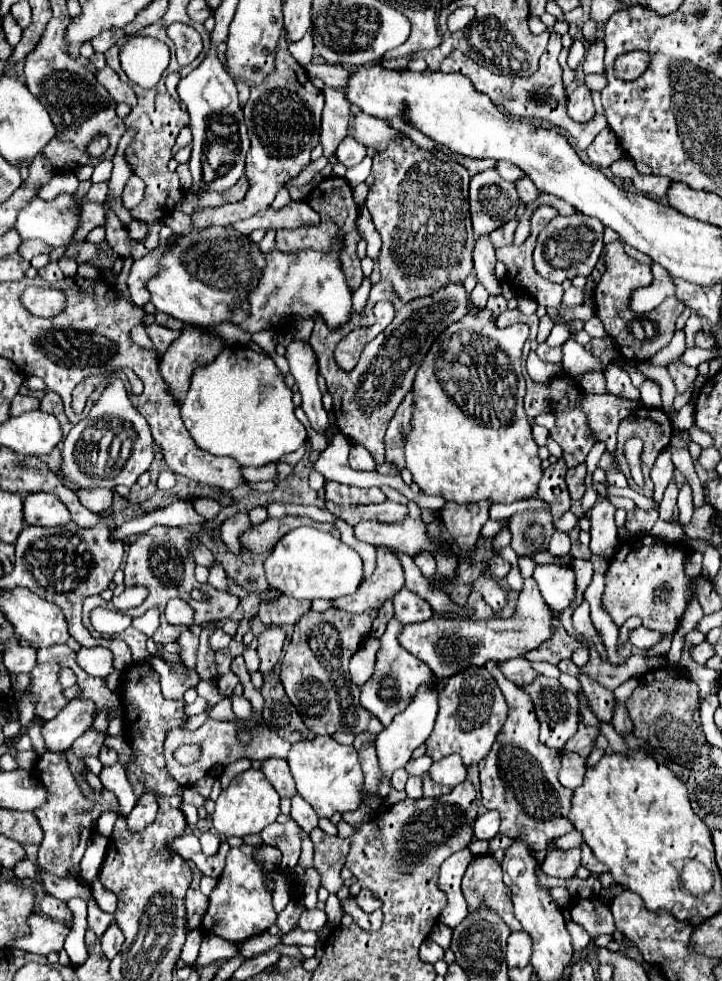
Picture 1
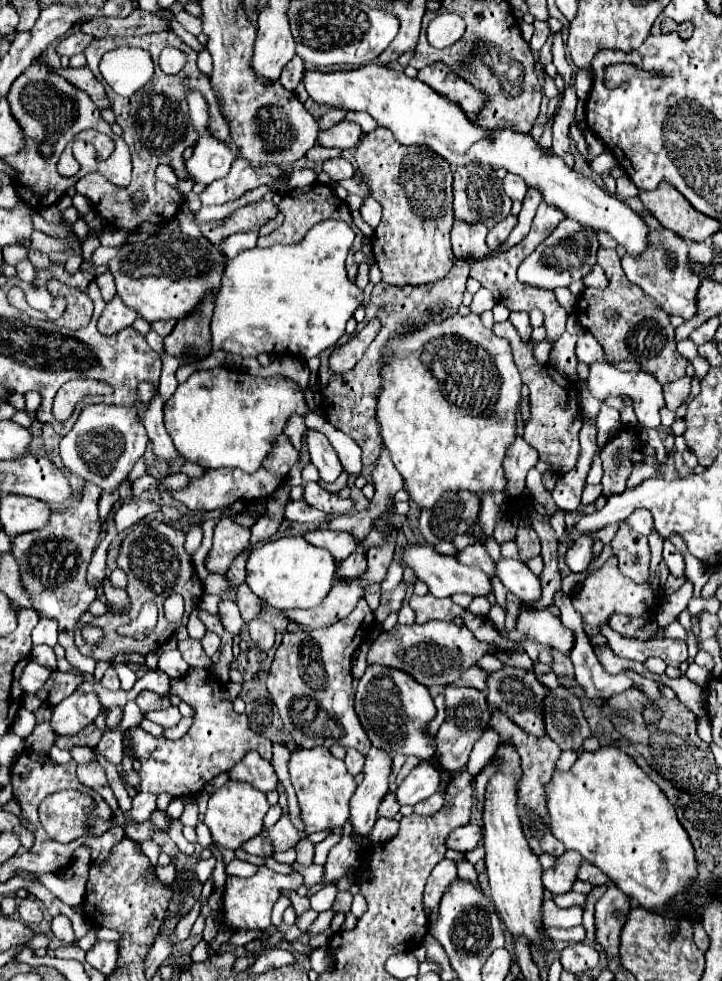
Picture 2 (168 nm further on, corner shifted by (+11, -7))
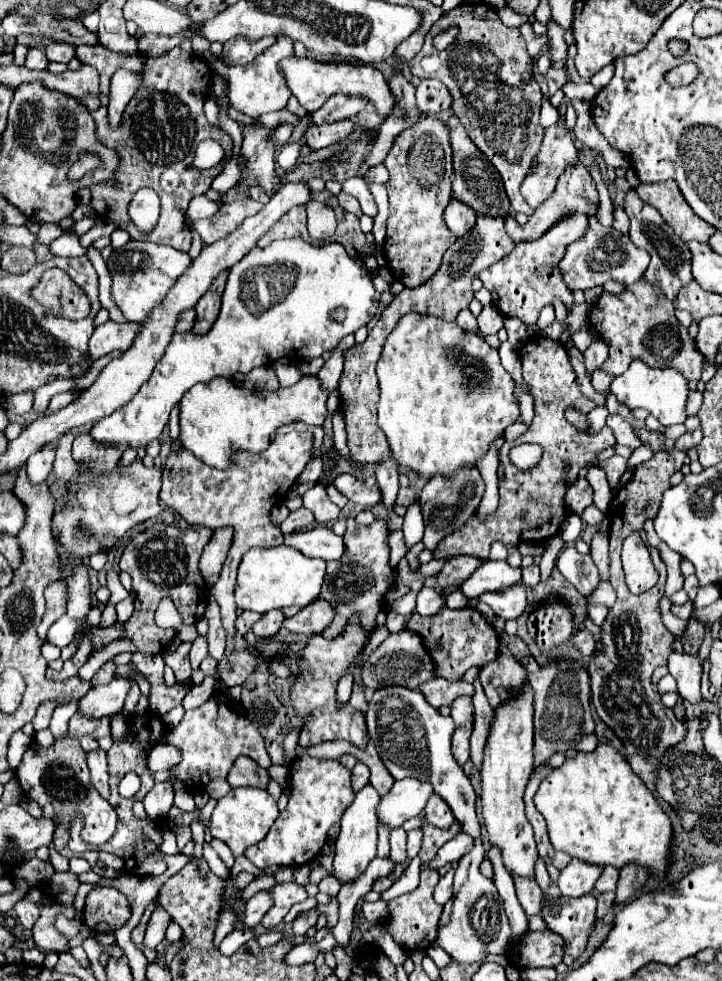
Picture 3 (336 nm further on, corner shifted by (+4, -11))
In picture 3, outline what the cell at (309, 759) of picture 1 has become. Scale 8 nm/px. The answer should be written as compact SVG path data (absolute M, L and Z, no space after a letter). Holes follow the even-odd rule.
M309 754L293 758L289 764L289 804L279 814L269 834L255 846L245 850L245 858L257 868L285 866L295 868L309 864L327 842L329 828L341 820L345 808L353 802L351 772L339 760L317 760Z

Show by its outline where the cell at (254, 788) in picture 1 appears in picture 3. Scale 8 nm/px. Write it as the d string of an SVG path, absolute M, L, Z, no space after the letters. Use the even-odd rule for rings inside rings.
M233 788L229 790L229 794L225 798L221 798L213 810L211 816L211 836L223 840L233 856L243 856L243 852L261 842L269 828L273 826L273 822L277 820L279 810L277 810L277 802L275 798L263 790L263 788Z

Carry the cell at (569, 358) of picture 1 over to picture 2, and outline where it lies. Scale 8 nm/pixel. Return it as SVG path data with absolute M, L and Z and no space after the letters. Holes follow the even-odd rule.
M592 364L588 380L586 380L586 388L598 400L604 400L608 396L622 396L622 394L630 396L634 400L634 410L636 410L636 416L638 416L638 424L644 426L644 428L658 428L660 426L658 410L664 406L664 398L662 398L662 386L652 374L620 372L610 364Z

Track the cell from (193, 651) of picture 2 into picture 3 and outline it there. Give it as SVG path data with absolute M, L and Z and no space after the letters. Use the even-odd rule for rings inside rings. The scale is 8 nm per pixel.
M181 642L175 652L167 652L165 654L165 664L173 668L177 682L185 682L191 676L189 650L191 650L191 642Z

